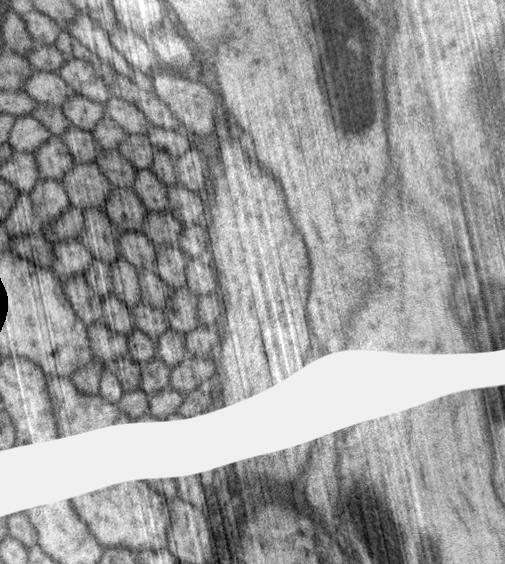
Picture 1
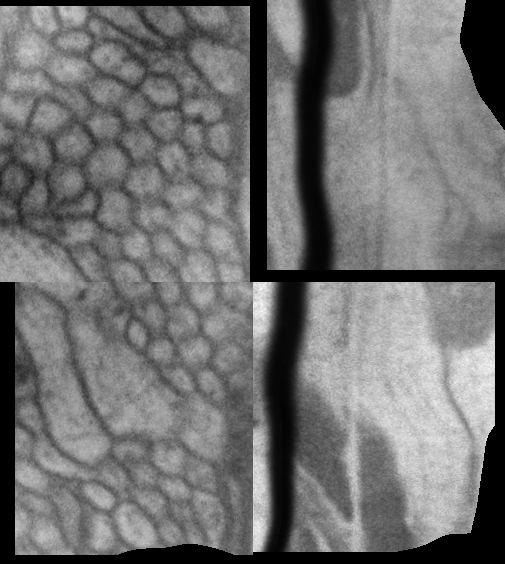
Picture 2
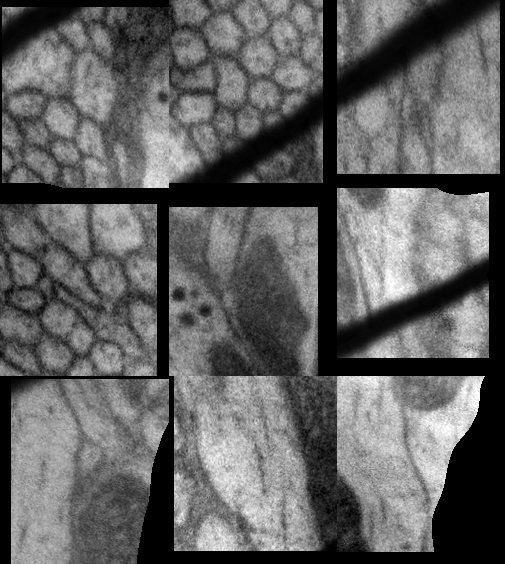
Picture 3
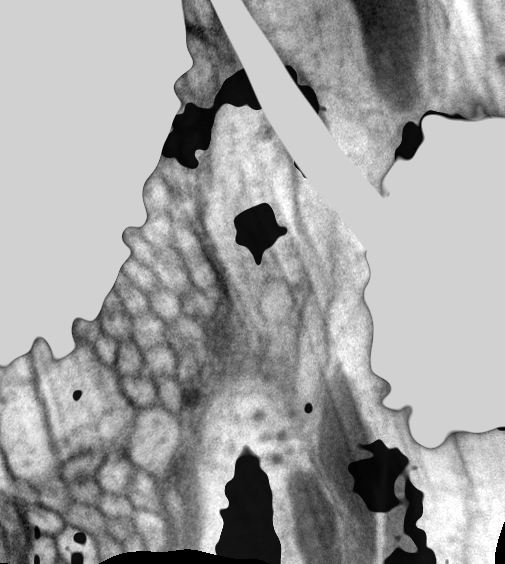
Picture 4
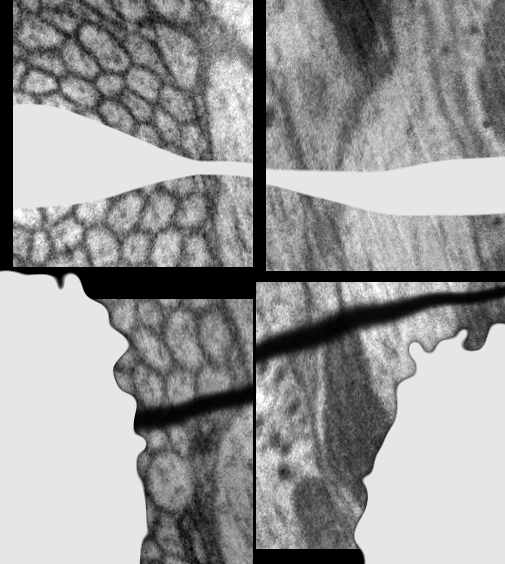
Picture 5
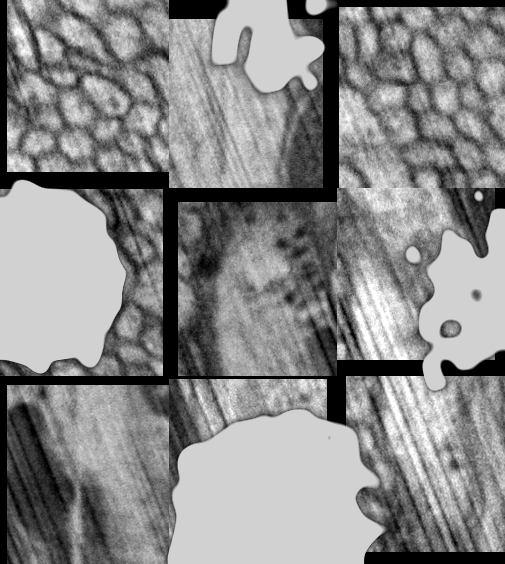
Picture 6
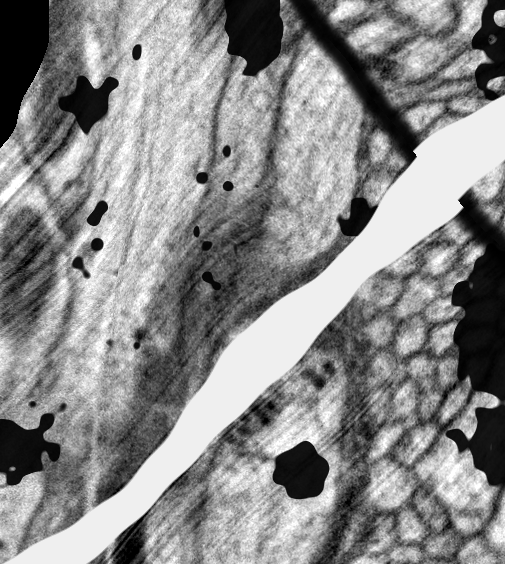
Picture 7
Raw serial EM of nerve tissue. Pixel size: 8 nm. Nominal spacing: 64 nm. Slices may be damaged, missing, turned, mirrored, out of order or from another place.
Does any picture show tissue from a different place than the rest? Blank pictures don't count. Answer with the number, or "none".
none

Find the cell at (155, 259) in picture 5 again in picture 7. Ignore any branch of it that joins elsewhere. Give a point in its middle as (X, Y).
(440, 257)

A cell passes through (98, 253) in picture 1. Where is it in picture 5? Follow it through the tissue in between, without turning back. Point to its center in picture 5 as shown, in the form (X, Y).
(104, 249)

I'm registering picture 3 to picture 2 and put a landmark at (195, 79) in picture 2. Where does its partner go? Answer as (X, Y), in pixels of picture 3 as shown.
(136, 348)

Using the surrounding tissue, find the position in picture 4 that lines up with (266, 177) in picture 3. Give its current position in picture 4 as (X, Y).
(183, 354)

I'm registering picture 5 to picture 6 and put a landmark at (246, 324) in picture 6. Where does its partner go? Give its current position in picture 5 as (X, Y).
(243, 508)

